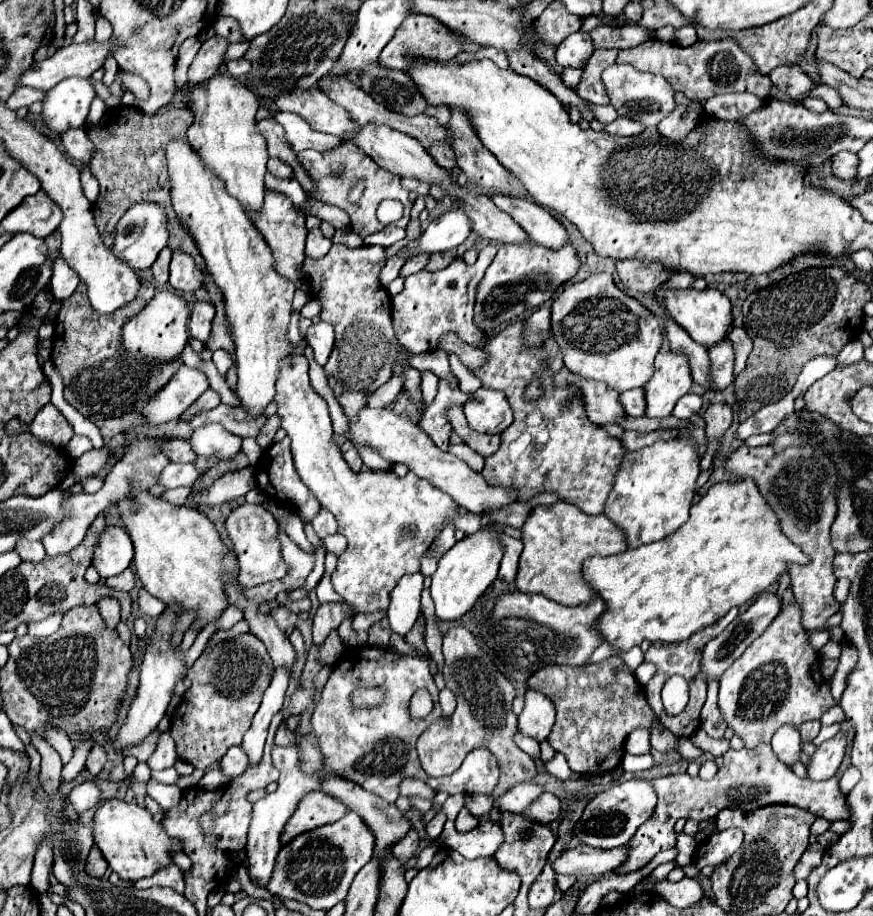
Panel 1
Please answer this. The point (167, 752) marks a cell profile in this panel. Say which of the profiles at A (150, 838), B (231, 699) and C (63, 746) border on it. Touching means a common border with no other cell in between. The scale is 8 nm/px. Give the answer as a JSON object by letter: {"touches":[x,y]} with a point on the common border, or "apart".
{"A":"apart","B":{"touches":[174,743]},"C":"apart"}

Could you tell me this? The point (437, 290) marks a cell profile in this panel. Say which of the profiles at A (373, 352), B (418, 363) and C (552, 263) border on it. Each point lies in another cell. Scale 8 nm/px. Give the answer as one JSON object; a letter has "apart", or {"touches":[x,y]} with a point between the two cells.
{"A":{"touches":[394,329]},"B":{"touches":[425,352]},"C":{"touches":[475,293]}}

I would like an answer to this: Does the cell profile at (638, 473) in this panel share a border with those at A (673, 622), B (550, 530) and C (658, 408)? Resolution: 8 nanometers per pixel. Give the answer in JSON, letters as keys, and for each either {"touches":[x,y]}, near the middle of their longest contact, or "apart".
{"A":{"touches":[667,535]},"B":{"touches":[618,526]},"C":"apart"}

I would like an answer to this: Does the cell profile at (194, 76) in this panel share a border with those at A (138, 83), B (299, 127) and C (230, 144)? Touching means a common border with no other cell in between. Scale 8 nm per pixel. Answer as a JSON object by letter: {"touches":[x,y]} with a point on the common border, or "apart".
{"A":"apart","B":"apart","C":{"touches":[203,81]}}

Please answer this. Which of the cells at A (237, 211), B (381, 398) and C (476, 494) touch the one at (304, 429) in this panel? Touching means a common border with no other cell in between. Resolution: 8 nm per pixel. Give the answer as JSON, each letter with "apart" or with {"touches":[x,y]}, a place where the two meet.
{"A":{"touches":[278,376]},"B":"apart","C":{"touches":[445,492]}}

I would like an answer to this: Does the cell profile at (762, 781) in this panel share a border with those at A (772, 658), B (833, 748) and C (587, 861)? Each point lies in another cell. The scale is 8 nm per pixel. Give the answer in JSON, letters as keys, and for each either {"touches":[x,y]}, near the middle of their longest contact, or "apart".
{"A":{"touches":[755,749]},"B":{"touches":[820,780]},"C":{"touches":[627,857]}}

